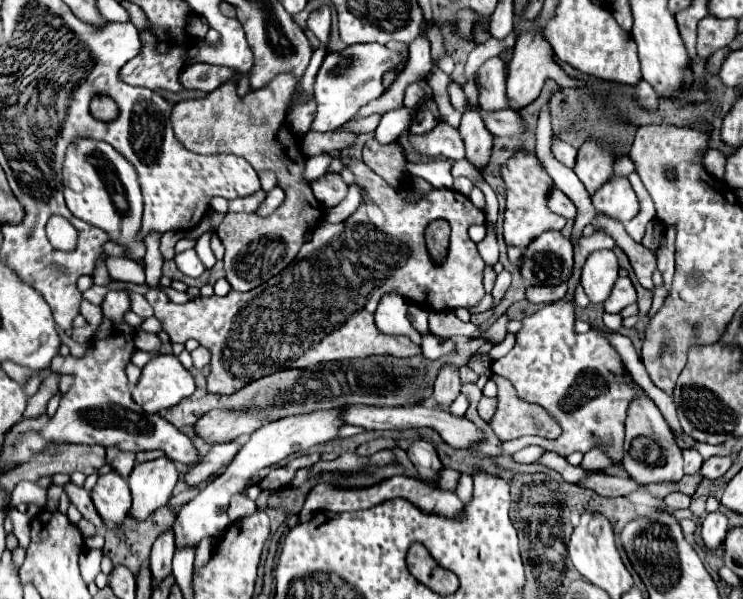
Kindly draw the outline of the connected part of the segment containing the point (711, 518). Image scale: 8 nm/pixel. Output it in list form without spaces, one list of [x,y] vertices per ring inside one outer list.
[[[711,511],[705,515],[701,525],[701,537],[705,549],[715,549],[723,543],[727,535],[727,515],[723,511]]]

